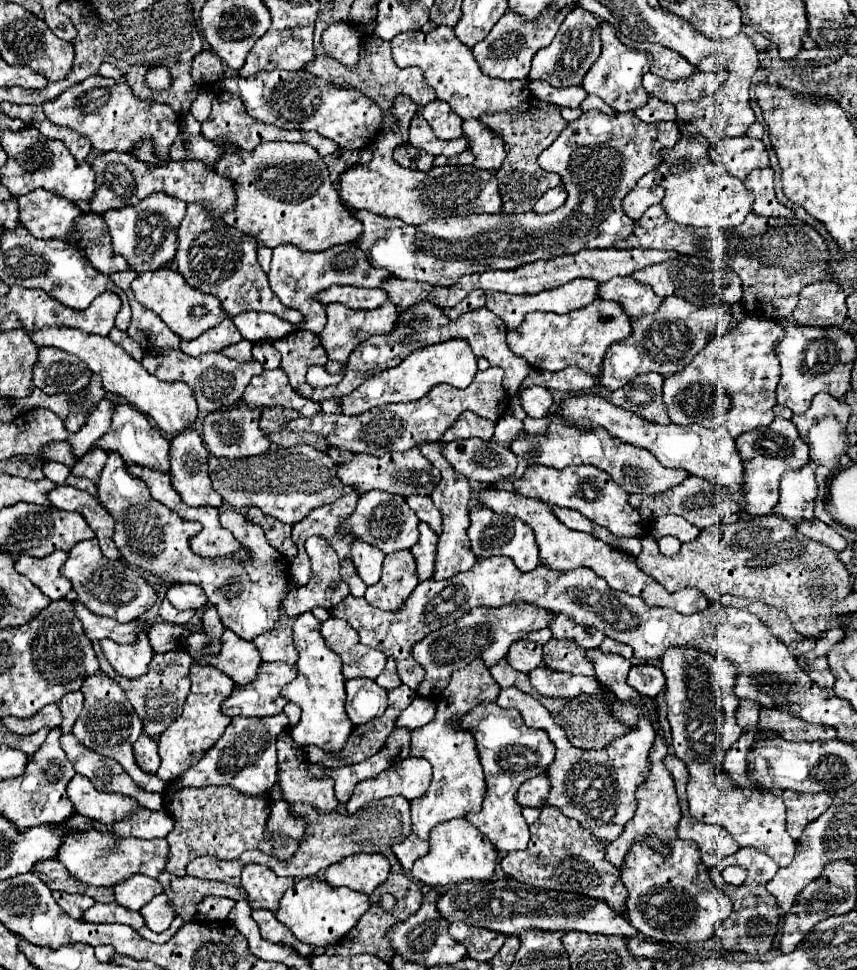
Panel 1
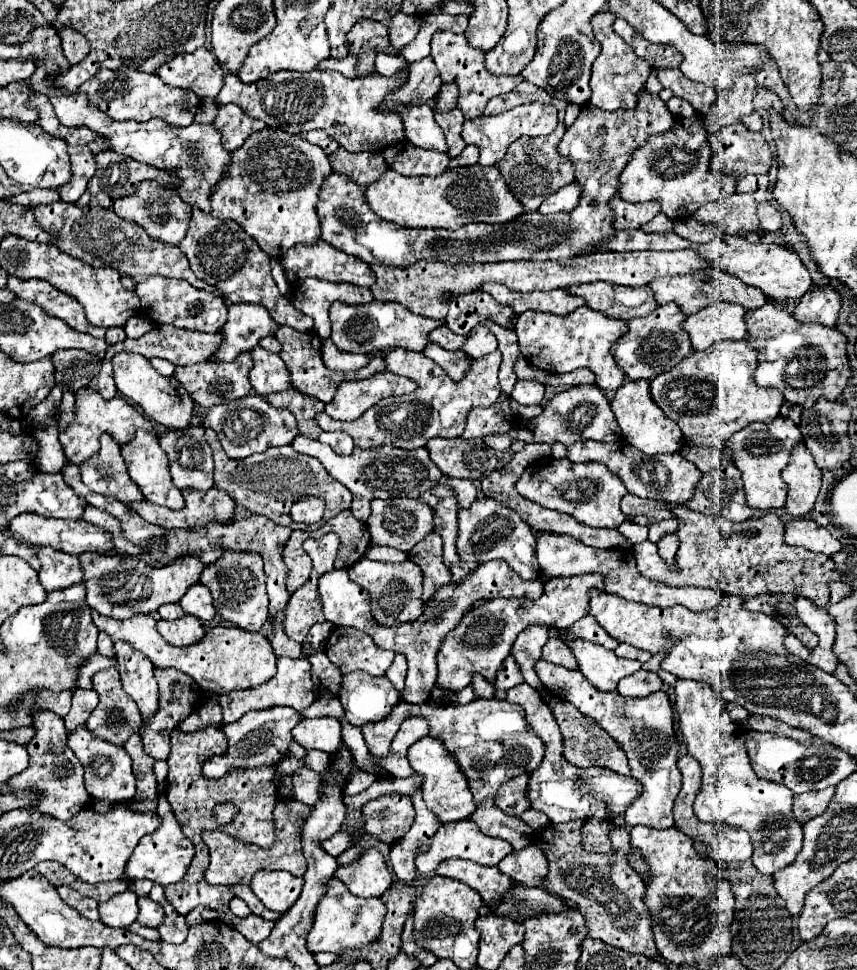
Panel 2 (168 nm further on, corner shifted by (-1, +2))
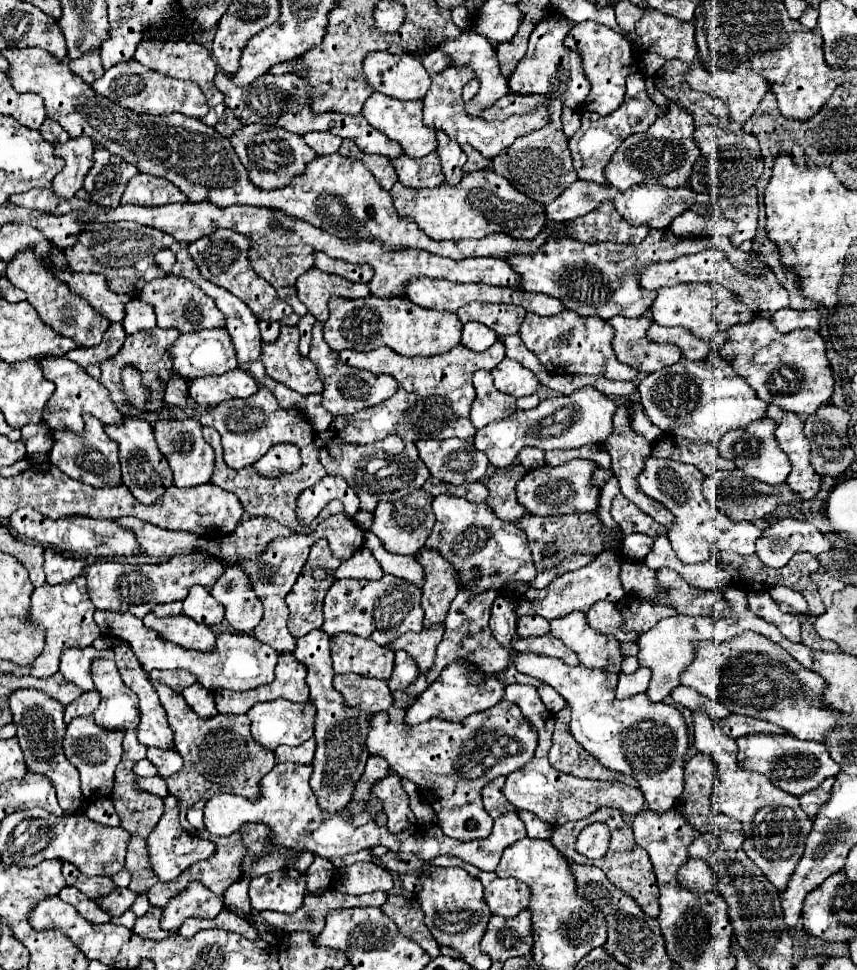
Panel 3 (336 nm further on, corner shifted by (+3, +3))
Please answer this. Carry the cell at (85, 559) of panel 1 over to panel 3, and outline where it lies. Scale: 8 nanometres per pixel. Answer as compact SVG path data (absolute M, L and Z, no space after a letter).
M204 552L180 554L176 558L170 558L168 562L146 564L146 566L134 566L126 562L96 562L92 566L86 566L88 596L92 604L98 610L132 612L138 618L144 618L156 604L184 600L190 588L196 584L204 588L212 588L222 574L224 574L222 562Z

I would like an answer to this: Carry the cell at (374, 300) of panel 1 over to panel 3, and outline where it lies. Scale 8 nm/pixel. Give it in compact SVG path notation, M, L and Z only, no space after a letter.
M310 268L298 278L296 290L298 290L300 302L306 304L308 312L322 322L328 320L328 300L332 296L344 296L344 298L370 296L368 284L350 282L342 276L332 276L318 268Z

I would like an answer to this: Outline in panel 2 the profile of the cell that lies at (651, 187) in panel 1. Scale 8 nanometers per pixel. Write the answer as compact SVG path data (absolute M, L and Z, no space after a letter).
M620 195L612 197L612 209L616 215L614 227L620 229L638 229L640 225L648 223L658 211L660 203L658 201L646 201L646 203L630 203L624 201Z

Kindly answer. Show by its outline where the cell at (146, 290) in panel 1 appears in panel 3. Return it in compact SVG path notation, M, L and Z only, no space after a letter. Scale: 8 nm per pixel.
M172 274L160 280L148 282L140 294L140 300L154 306L160 328L176 328L178 332L196 332L204 328L224 328L226 326L224 314L196 284L192 284L190 280L172 276Z

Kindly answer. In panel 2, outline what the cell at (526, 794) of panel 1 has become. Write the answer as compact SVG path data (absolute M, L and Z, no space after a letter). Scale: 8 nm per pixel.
M520 775L504 783L496 793L496 805L508 815L520 815L522 811L530 809L530 801L526 797L528 781L530 781L530 775Z

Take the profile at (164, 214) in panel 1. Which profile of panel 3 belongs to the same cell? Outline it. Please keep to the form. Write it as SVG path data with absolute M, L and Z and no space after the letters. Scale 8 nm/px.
M136 174L136 178L132 178L126 184L122 202L138 204L138 206L162 206L162 204L172 204L172 202L188 202L188 198L164 178Z

